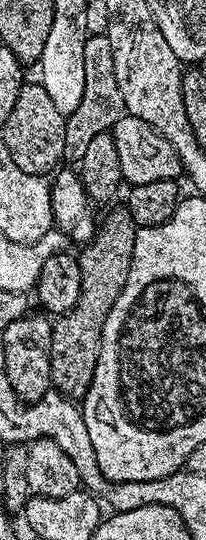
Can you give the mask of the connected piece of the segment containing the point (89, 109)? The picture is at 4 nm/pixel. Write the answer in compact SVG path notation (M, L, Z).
M105 32L90 33L83 44L83 100L79 108L68 115L65 127L65 148L73 158L79 160L83 152L87 152L87 144L95 136L106 133L126 113L123 104L123 92L119 92L119 84L115 80L115 60L111 52L109 35Z

